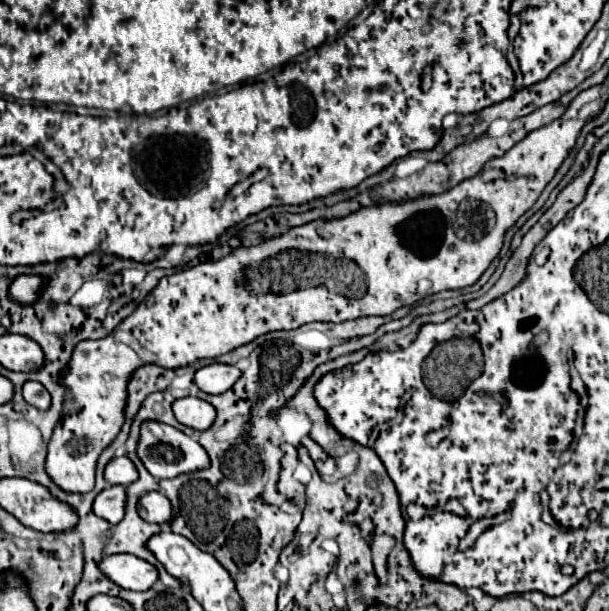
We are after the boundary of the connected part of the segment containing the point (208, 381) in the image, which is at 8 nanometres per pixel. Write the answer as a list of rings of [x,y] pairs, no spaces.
[[[210,364],[194,374],[194,384],[206,394],[222,394],[234,386],[240,370],[230,364]]]

